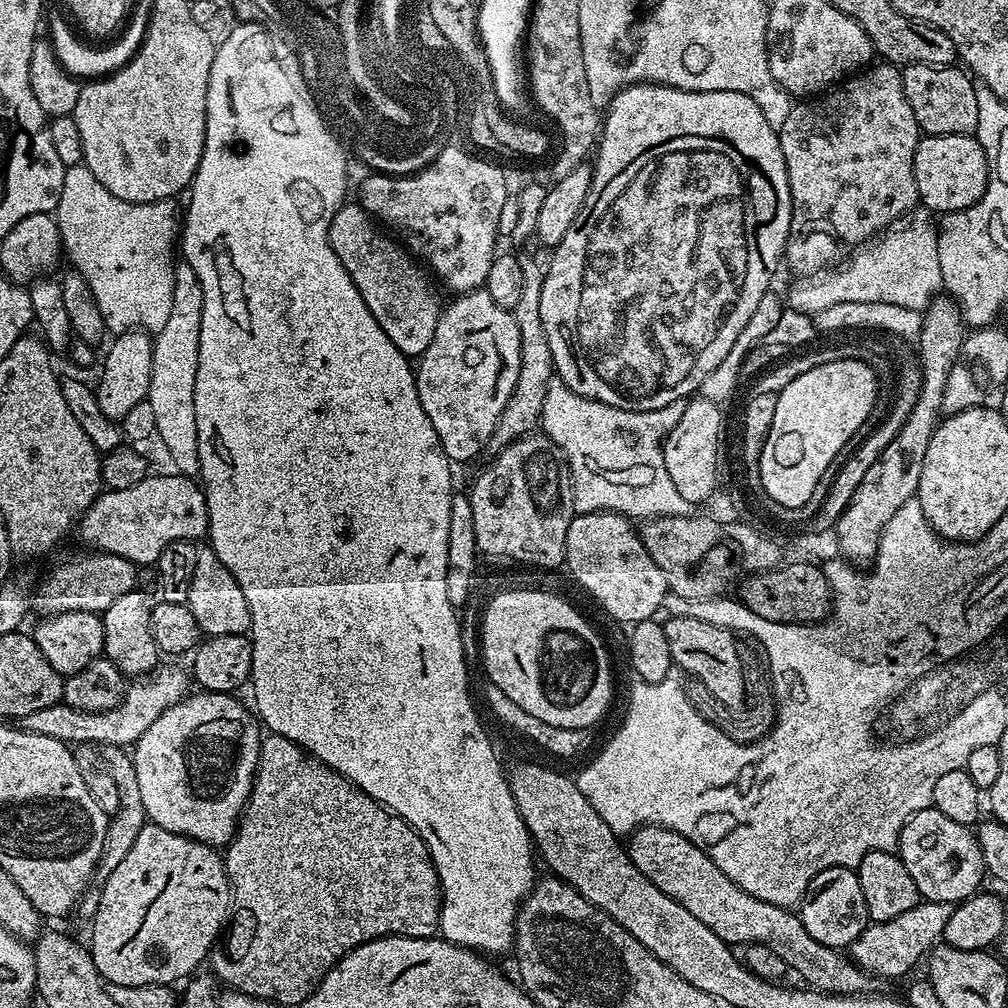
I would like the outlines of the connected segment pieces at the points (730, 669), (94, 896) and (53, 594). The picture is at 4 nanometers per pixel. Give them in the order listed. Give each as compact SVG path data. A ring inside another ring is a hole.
M668 616L663 621L666 642L670 646L670 658L677 669L680 668L693 680L701 680L710 694L723 701L732 696L736 706L745 703L744 685L741 683L743 668L738 658L737 637L733 629L716 626L694 617Z
M111 746L105 747L103 753L106 762L112 767L114 782L118 785L120 808L110 817L110 823L106 830L106 842L102 842L102 854L96 863L91 886L85 890L79 904L74 909L75 915L80 915L84 922L91 921L92 917L96 915L100 901L100 889L106 886L110 874L114 874L116 867L126 859L126 853L134 847L134 841L137 840L138 834L142 834L144 825L149 823L146 806L142 806L142 793L138 791L138 774L134 774L134 762L131 755L124 748Z
M99 550L89 551L89 556L76 556L73 560L64 560L44 581L40 589L34 592L34 608L40 614L55 614L57 612L94 612L102 614L122 594L133 591L136 588L137 565L132 564L126 558L118 558L109 552Z

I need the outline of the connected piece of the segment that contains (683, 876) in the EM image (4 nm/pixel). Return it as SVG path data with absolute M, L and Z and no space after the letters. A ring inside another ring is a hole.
M642 824L638 828L631 829L629 836L632 837L626 840L626 847L630 862L634 862L634 866L638 866L638 870L642 870L642 874L646 874L646 878L650 878L650 882L654 882L654 886L662 890L662 894L674 898L674 902L678 902L678 906L686 906L686 910L690 910L690 914L694 914L698 922L710 926L710 930L714 930L714 934L718 934L718 938L722 938L725 944L729 946L760 944L762 947L771 948L785 963L787 971L792 976L793 974L801 976L804 979L801 981L817 992L829 992L832 996L858 996L873 991L874 978L870 973L860 969L843 951L822 946L822 942L814 942L814 938L806 934L806 926L802 926L800 917L795 911L779 908L770 902L762 902L746 894L742 886L726 878L726 874L722 874L722 870L714 866L712 859L698 846L691 844L681 832L663 828L661 824Z

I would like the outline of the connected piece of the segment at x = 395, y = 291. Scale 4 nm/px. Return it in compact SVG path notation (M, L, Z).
M345 202L330 222L328 241L330 246L334 246L334 254L338 254L338 262L342 262L350 278L354 278L354 286L358 286L358 294L362 294L362 302L370 306L370 314L374 314L374 318L378 318L378 326L386 330L386 338L390 338L390 342L394 342L405 356L419 358L426 346L434 342L434 330L438 330L442 303L436 293L437 285L433 277L419 263L416 265L411 260L413 257L387 231L379 230L384 231L359 203Z

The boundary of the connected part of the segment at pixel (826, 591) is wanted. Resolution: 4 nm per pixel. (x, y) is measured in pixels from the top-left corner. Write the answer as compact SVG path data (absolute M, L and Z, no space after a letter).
M788 562L769 572L747 577L739 585L738 596L745 606L758 614L758 618L783 624L814 624L829 615L832 589L823 567Z

